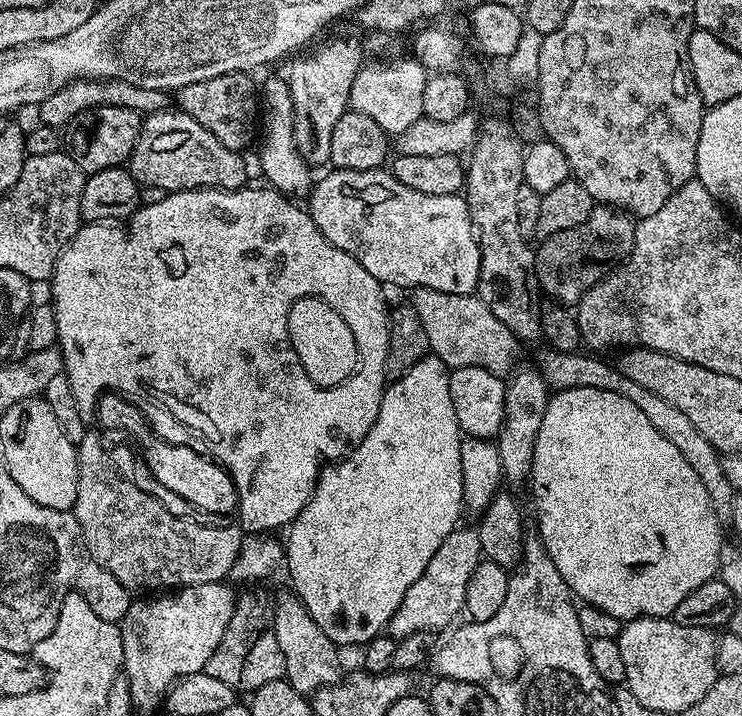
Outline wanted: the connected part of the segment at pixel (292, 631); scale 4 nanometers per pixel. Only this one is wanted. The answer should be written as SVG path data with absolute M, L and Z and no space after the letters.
M285 590L274 596L272 600L274 614L274 638L278 638L278 646L282 650L284 659L284 674L294 690L311 694L320 688L336 684L342 679L340 672L340 656L337 645L332 643L326 634L322 634L322 626L310 618L306 606L295 592Z

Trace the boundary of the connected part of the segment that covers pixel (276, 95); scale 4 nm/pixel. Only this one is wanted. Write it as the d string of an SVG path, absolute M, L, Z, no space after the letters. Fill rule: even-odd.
M272 76L265 84L262 84L262 104L264 107L262 112L262 140L264 136L264 145L259 145L258 151L264 171L263 179L277 192L282 192L289 198L307 197L314 183L314 176L308 173L311 172L310 166L298 154L294 142L292 98L287 79L280 77L279 80L278 77Z

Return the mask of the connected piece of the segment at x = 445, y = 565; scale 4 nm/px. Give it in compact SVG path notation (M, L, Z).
M457 526L445 538L442 546L434 550L434 558L426 562L426 570L422 570L422 578L418 578L418 582L414 582L414 586L406 590L398 610L394 610L386 629L387 635L393 640L401 640L419 632L439 633L439 628L447 629L453 623L451 620L464 612L466 586L470 583L470 574L474 574L482 559L477 529L472 526L464 527Z

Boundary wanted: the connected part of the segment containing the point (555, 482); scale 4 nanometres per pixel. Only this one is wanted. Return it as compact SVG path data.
M575 388L574 390L556 392L549 399L548 405L546 406L546 414L542 414L542 427L538 429L538 442L534 442L534 466L532 467L532 475L530 477L531 488L532 496L536 499L536 520L540 523L538 539L544 545L544 549L550 554L550 558L554 562L558 574L562 574L566 586L577 601L594 606L598 610L606 610L606 614L614 614L614 618L618 618L622 622L637 620L640 616L668 618L671 617L672 611L678 606L678 602L682 602L682 598L686 598L686 594L690 594L690 590L698 590L698 586L702 586L717 575L722 559L722 547L720 548L720 543L723 542L724 536L720 533L722 531L722 525L719 518L714 514L714 506L710 506L710 498L706 494L706 486L702 486L702 481L699 480L698 474L694 474L690 462L686 462L686 458L682 458L682 450L676 449L668 439L662 438L662 434L658 434L658 429L654 427L654 422L650 422L650 418L646 418L646 414L642 414L642 410L638 410L638 406L634 406L634 402L630 402L630 398L622 398L622 394L614 394L610 390Z

